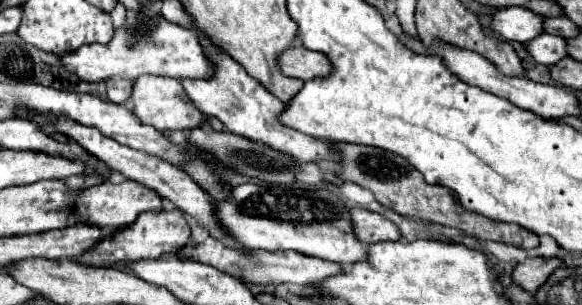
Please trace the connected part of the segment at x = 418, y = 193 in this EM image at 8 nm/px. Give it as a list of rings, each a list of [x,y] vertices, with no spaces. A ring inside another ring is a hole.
[[[337,143],[335,147],[343,147],[343,163],[339,163],[339,167],[341,167],[339,177],[369,189],[383,207],[389,207],[403,217],[419,217],[419,219],[425,219],[431,223],[457,227],[463,233],[477,237],[481,241],[501,241],[501,243],[509,243],[509,245],[523,247],[523,249],[533,249],[539,245],[537,235],[533,235],[531,231],[527,231],[515,223],[495,223],[479,213],[463,209],[457,195],[451,189],[441,187],[441,185],[429,185],[423,179],[423,175],[419,175],[419,171],[415,167],[411,167],[411,163],[407,163],[407,159],[403,159],[395,153],[389,153],[389,151],[383,151],[377,147],[345,145],[345,143],[341,143],[341,145]]]

